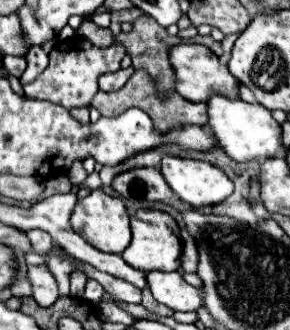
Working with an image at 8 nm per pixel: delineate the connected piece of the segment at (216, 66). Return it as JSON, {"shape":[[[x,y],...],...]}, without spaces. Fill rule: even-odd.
{"shape":[[[176,44],[170,48],[170,62],[176,70],[176,92],[190,102],[208,102],[212,94],[238,98],[238,80],[206,46],[200,44]]]}

